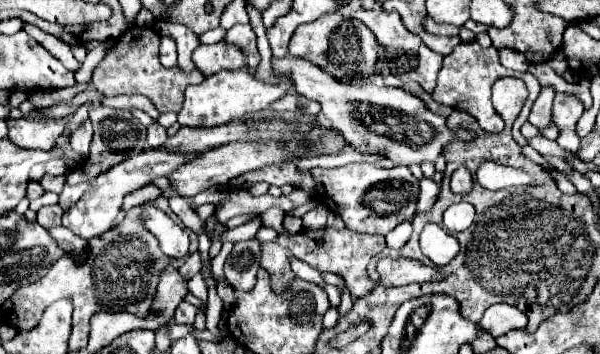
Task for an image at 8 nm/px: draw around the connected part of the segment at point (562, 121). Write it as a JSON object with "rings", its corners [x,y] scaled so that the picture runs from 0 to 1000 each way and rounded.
{"rings":[[[928,260],[925,288],[922,288],[922,345],[932,356],[935,384],[928,390],[928,407],[942,418],[945,429],[962,429],[965,424],[965,390],[958,384],[958,350],[972,322],[972,288],[962,271]]]}

